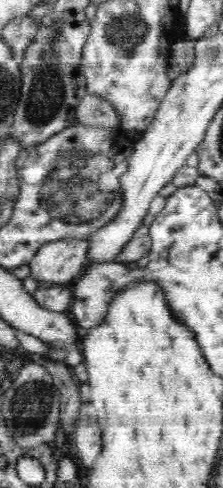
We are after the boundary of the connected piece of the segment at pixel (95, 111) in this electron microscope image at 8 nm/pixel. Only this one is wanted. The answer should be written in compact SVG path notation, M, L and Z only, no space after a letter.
M87 94L76 107L76 121L89 126L119 127L113 104L99 96Z

